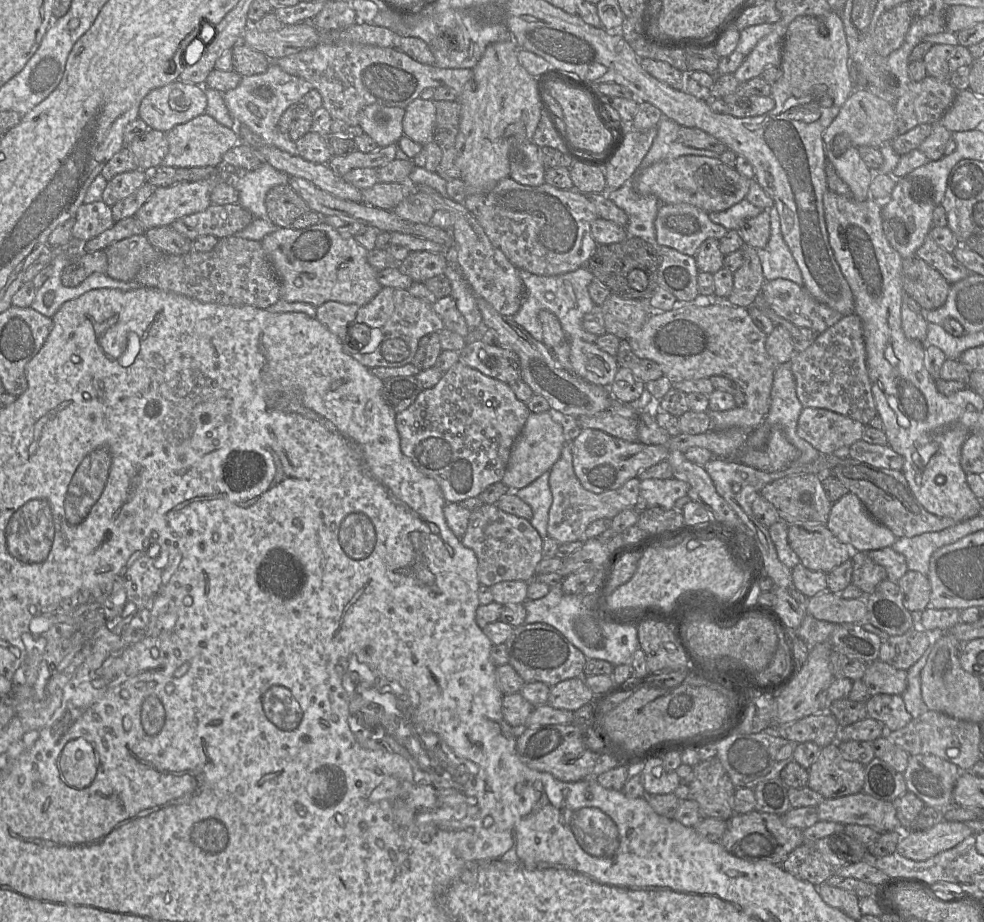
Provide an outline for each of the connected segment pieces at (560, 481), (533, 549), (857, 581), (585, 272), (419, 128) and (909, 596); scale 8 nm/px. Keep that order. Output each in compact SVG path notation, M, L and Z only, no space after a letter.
M552 408L548 412L552 419L562 426L566 442L559 459L549 470L549 487L552 493L552 503L549 509L547 525L548 536L559 543L568 543L577 540L584 542L587 540L585 539L585 530L593 521L600 518L612 519L624 509L636 507L639 503L640 480L636 477L631 478L621 487L602 493L593 493L585 489L575 475L572 463L571 443L567 443L571 442L581 430L577 423L577 418L563 415Z
M484 504L471 512L462 544L473 550L478 560L480 584L492 587L502 581L531 581L537 574L543 539L530 521L502 511L496 504Z
M854 551L852 553L852 583L862 590L864 596L873 592L876 586L887 579L885 568L873 561L869 552Z
M582 266L574 271L554 276L535 275L520 268L517 268L517 271L524 284L524 294L519 311L512 317L516 324L523 327L537 341L543 342L538 313L540 310L546 309L558 318L567 339L596 342L598 336L587 332L582 327L584 315L595 306L588 290L589 284L594 281L595 277L586 267Z
M417 98L405 109L403 119L404 135L425 146L434 141L436 127L436 106L434 100Z
M908 570L897 583L905 608L915 616L929 607L931 584L927 575Z

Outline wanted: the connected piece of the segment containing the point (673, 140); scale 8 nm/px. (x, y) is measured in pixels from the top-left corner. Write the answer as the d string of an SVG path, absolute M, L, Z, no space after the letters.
M662 114L662 118L657 125L657 136L638 166L637 173L656 162L672 160L685 155L706 156L719 159L719 154L713 151L691 148L680 143L678 141L680 127L678 123Z

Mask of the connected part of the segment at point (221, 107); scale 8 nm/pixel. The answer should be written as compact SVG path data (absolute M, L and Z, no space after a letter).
M270 61L270 66L265 73L245 76L236 88L225 93L209 88L206 85L198 86L202 86L207 97L205 113L218 123L232 128L235 133L235 123L244 124L267 144L292 155L298 155L295 142L291 139L289 133L283 133L279 130L278 123L285 110L291 105L302 102L304 96L313 88L308 81L288 74L275 62Z

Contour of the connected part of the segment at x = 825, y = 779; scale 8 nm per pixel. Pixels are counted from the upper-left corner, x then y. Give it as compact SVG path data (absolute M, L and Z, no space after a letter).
M837 742L821 748L808 773L807 786L827 799L863 791L865 766L846 756Z

